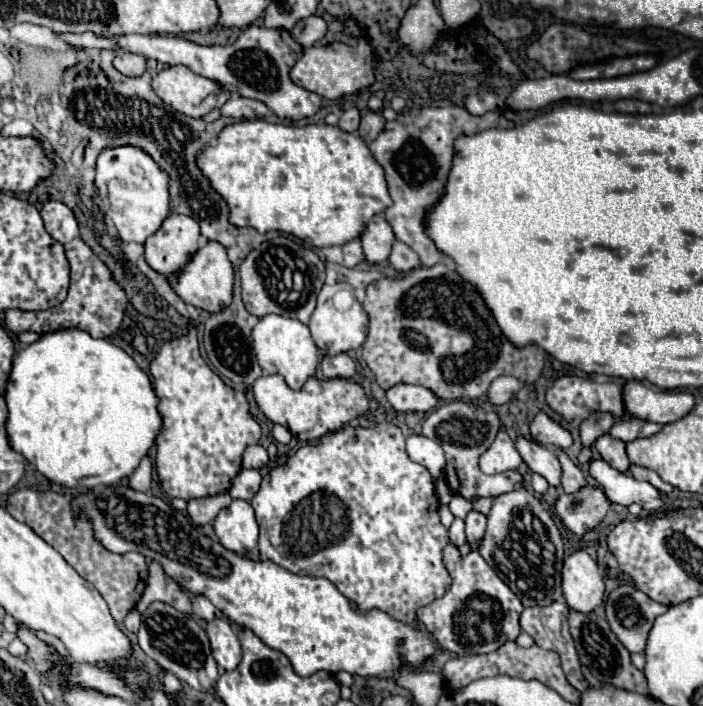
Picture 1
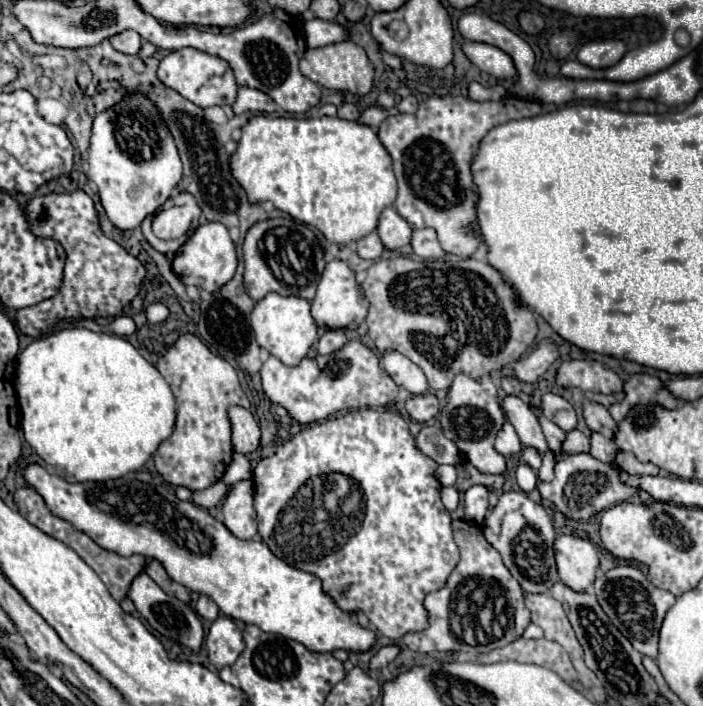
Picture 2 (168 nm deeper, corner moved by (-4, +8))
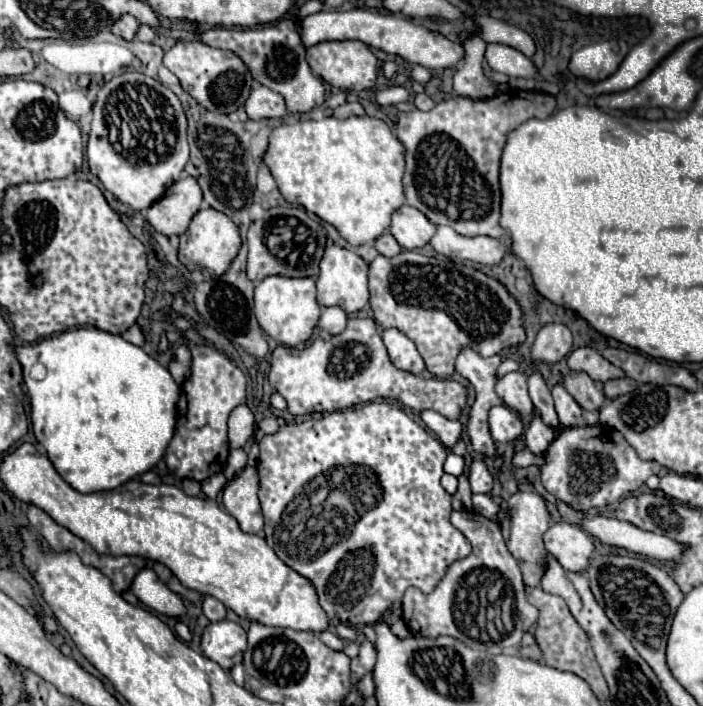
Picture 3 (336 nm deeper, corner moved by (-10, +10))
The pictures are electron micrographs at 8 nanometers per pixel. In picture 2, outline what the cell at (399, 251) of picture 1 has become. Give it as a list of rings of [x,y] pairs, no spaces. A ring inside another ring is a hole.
[[[431,228],[427,230],[413,230],[411,236],[411,248],[413,254],[419,258],[441,258],[445,252],[441,250],[441,246],[437,244],[437,236]]]

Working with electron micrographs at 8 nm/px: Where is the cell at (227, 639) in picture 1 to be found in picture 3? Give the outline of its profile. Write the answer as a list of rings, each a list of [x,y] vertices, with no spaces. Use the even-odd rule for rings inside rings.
[[[229,620],[213,622],[203,630],[201,650],[203,654],[217,662],[225,672],[241,662],[243,650],[247,648],[247,632]]]

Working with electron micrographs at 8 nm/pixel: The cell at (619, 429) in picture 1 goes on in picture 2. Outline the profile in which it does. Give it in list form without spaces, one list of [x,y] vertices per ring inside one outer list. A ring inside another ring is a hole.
[[[635,374],[625,382],[625,400],[613,404],[609,408],[609,414],[615,422],[621,422],[627,418],[631,408],[647,404],[673,410],[679,406],[679,400],[667,392],[659,378],[653,378],[649,374]]]

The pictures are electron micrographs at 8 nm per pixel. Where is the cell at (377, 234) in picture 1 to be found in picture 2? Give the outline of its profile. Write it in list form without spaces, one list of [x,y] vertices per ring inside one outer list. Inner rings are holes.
[[[389,206],[381,212],[377,234],[387,250],[397,250],[397,248],[407,246],[411,232],[413,232],[413,228],[409,228],[409,224],[397,214],[397,210],[393,206]]]

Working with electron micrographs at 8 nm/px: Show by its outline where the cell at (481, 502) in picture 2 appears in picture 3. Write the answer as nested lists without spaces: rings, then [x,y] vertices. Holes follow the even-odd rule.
[[[471,460],[469,464],[469,484],[473,492],[487,494],[493,488],[493,476],[483,460]]]

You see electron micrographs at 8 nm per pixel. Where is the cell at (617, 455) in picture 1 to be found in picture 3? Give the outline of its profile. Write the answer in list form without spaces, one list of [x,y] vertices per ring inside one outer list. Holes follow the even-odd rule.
[[[569,372],[563,376],[563,386],[585,410],[599,410],[605,402],[603,392],[597,390],[595,382],[583,372]]]

